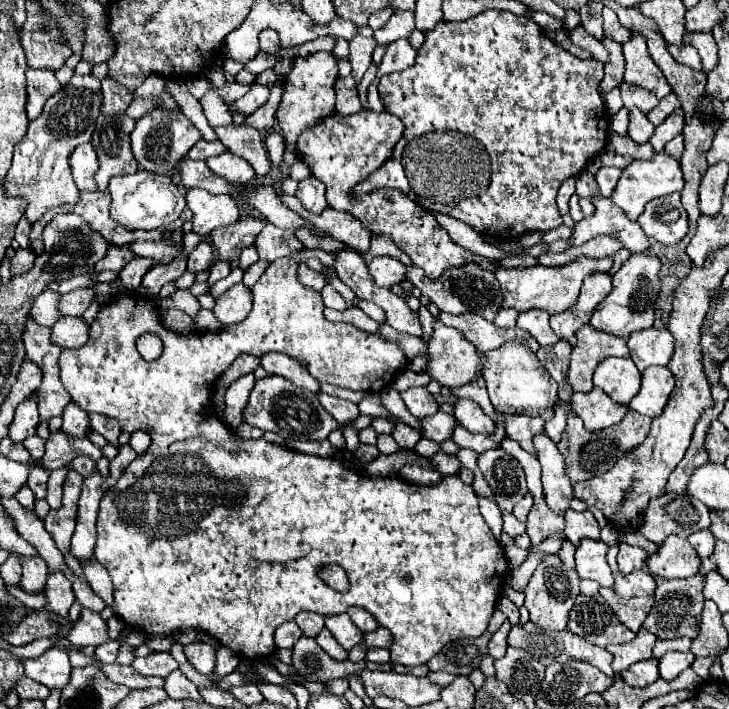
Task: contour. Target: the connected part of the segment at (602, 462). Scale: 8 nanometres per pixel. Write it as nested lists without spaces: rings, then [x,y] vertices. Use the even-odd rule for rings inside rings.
[[[627,411],[625,417],[621,419],[621,423],[603,429],[603,431],[587,431],[583,427],[583,421],[579,421],[579,417],[569,417],[567,427],[563,431],[563,437],[559,441],[559,451],[565,457],[565,469],[567,469],[567,477],[571,479],[571,483],[577,481],[587,481],[591,477],[599,477],[603,475],[611,463],[615,463],[617,459],[621,459],[627,451],[631,451],[633,447],[637,447],[639,443],[643,443],[651,429],[651,417],[639,415],[635,411]]]

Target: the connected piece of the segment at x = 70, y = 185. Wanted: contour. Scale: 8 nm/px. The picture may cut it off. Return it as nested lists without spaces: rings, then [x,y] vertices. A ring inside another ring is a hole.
[[[63,87],[51,101],[47,101],[47,109],[43,109],[41,117],[29,123],[27,135],[21,143],[15,145],[13,165],[5,177],[5,193],[7,197],[27,199],[29,205],[25,209],[25,217],[29,223],[35,223],[47,213],[51,207],[59,205],[75,205],[79,201],[79,189],[71,177],[71,169],[67,157],[71,149],[79,143],[87,143],[95,129],[95,119],[99,117],[101,93],[87,93],[75,87]]]

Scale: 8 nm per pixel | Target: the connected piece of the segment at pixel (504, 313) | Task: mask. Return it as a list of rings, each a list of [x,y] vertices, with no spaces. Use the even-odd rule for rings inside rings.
[[[501,309],[495,317],[495,325],[501,327],[501,329],[509,329],[515,325],[515,317],[517,317],[517,311],[515,309]]]

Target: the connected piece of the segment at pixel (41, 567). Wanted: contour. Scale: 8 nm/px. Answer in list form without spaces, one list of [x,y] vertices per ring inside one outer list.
[[[21,557],[23,561],[23,577],[19,587],[29,595],[37,595],[45,589],[47,583],[47,563],[41,557]]]

